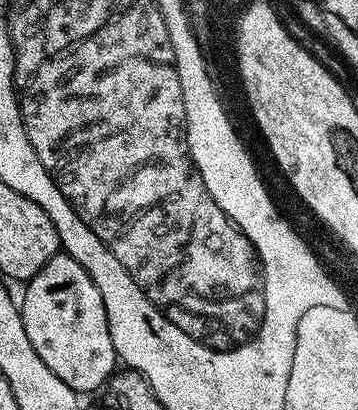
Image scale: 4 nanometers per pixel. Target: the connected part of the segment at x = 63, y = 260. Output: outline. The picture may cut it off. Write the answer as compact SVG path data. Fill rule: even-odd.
M57 252L33 278L27 279L24 299L19 299L20 319L24 325L24 335L34 344L34 352L42 356L42 364L62 380L71 390L99 391L112 377L118 366L114 340L110 340L110 328L106 320L106 304L102 304L102 292L94 284L94 280L66 252Z

